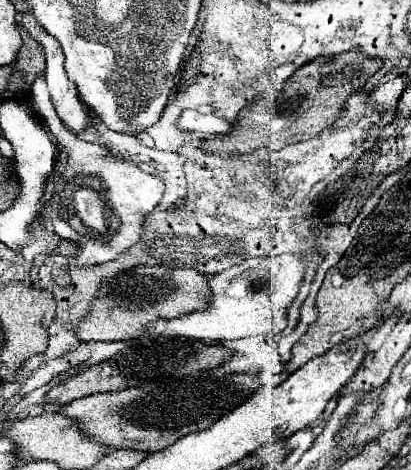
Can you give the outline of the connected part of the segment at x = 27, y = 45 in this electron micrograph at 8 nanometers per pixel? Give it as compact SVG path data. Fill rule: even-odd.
M20 27L20 31L24 35L24 47L20 51L20 59L16 63L16 69L24 73L24 77L28 79L28 83L34 83L34 77L38 73L42 73L46 59L44 59L44 53L42 53L42 47L32 37L28 37L26 29Z

